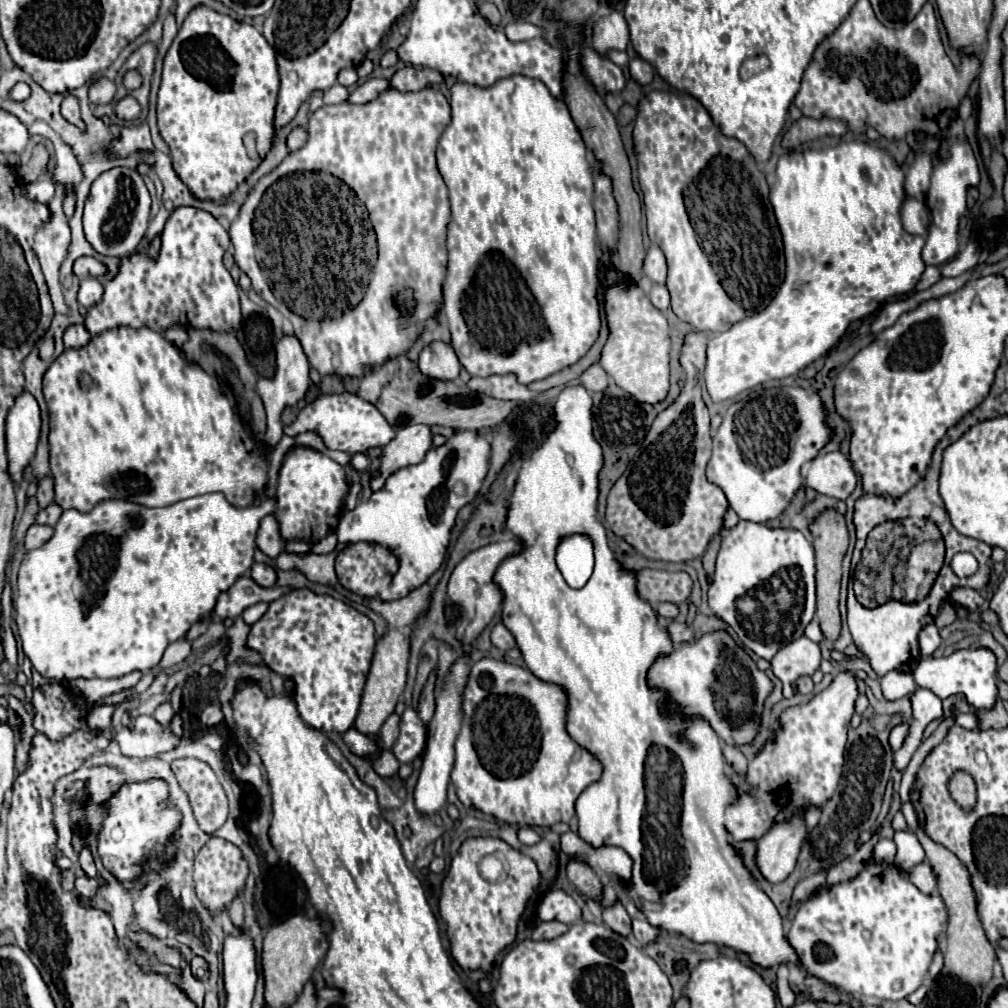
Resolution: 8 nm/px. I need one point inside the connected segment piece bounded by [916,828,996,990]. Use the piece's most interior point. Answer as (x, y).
(969, 955)

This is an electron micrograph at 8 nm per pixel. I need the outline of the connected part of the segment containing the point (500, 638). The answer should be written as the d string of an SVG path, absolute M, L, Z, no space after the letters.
M496 624L494 626L494 630L492 630L492 644L496 648L500 648L502 652L508 652L508 650L516 648L516 640L514 640L514 636L510 634L510 630L504 624Z

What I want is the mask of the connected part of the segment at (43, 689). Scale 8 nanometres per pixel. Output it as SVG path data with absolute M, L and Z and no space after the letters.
M48 682L36 688L32 706L36 710L34 728L50 740L62 740L80 728L76 698L60 682Z

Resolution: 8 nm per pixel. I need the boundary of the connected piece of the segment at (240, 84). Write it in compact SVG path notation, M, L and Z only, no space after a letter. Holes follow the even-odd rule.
M194 8L188 14L164 58L162 84L158 90L158 128L170 146L172 166L192 196L198 200L230 202L232 192L236 192L266 158L276 138L274 110L278 88L276 54L252 24L212 12L212 8ZM246 132L254 132L254 146L246 144Z

